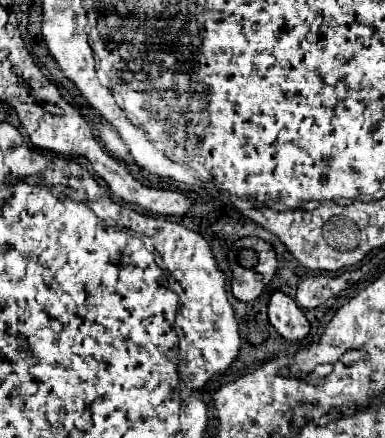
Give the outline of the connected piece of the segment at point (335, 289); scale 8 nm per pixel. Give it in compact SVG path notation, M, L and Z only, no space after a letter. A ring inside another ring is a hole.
M339 274L339 276L311 276L305 278L297 288L297 304L305 310L317 308L325 304L331 296L339 294L341 290L351 286L351 274Z

